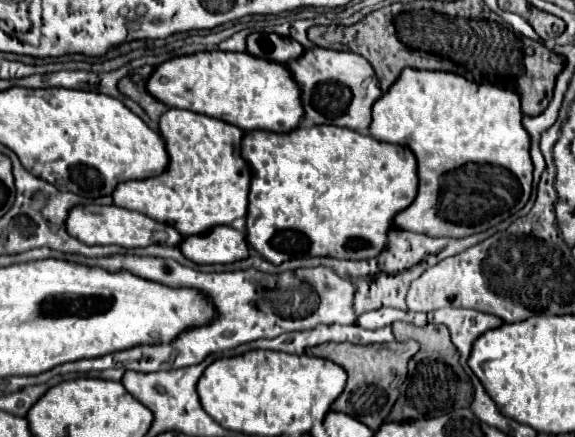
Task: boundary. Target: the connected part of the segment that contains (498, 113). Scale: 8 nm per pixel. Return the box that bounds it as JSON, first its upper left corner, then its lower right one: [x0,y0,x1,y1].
[370,68,530,238]

